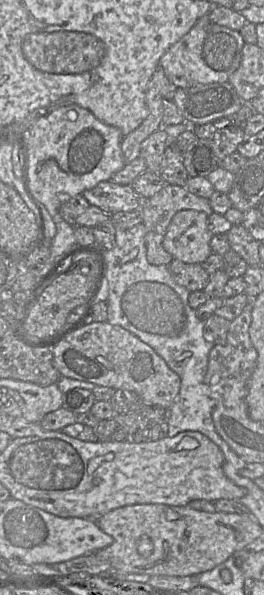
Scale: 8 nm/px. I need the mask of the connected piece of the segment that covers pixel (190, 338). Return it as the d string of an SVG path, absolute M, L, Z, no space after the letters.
M140 223L131 229L116 229L113 249L103 251L107 264L106 277L109 284L108 322L119 325L152 347L181 378L178 396L168 411L168 436L183 431L197 431L207 436L224 455L223 472L228 479L236 481L236 475L246 466L217 433L212 413L215 400L205 383L209 353L215 346L205 329L205 322L189 305L189 292L175 282L167 265L152 265L147 260L145 246L146 229Z

